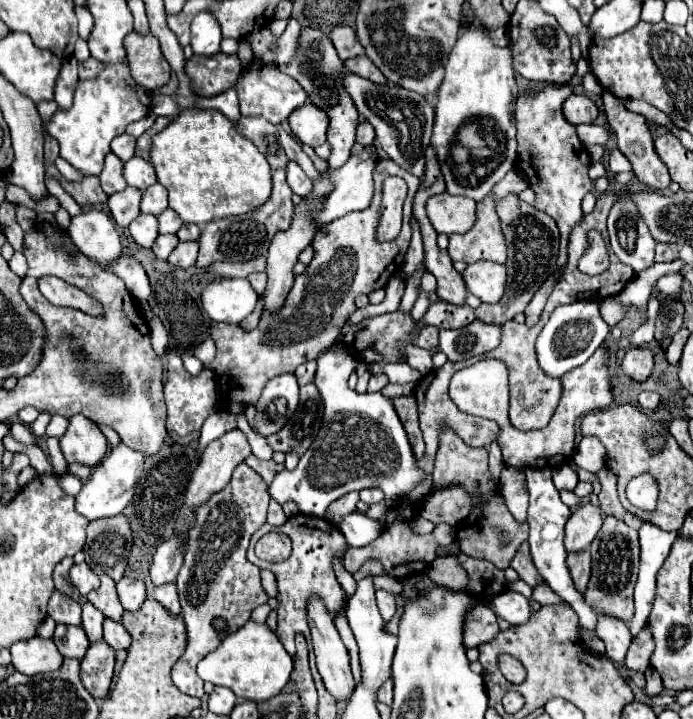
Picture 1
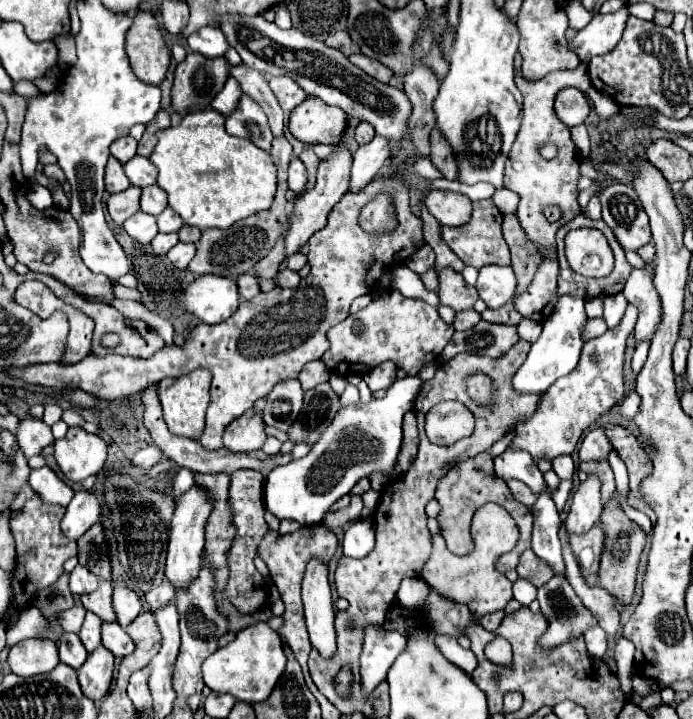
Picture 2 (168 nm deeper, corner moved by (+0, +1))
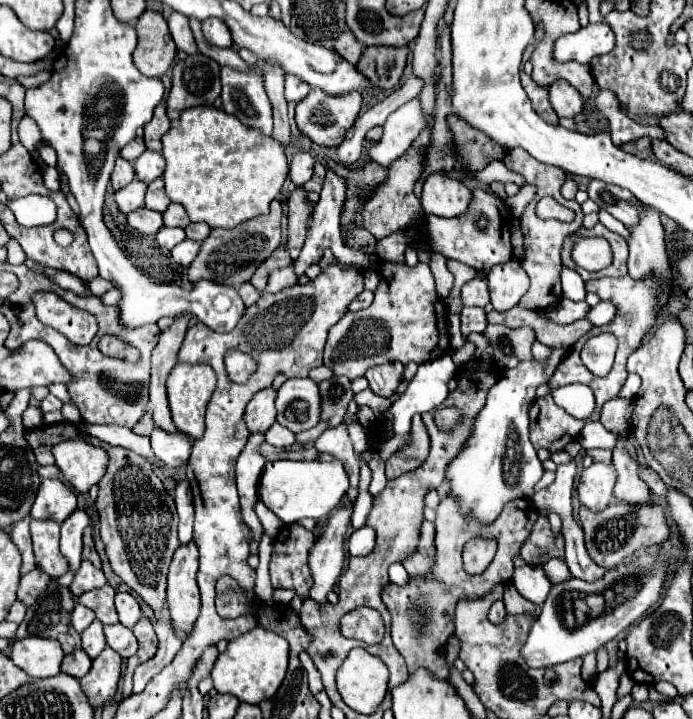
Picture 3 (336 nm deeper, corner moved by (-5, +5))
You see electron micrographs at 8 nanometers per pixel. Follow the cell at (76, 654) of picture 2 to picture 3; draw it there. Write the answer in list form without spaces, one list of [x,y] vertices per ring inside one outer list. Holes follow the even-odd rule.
[[[77,648],[75,652],[67,654],[61,664],[61,672],[71,674],[75,678],[83,678],[89,672],[89,668],[91,668],[91,658],[85,654],[83,648]]]

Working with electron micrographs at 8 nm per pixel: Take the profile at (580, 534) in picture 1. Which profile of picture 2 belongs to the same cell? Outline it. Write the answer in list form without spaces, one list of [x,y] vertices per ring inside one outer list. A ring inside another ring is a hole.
[[[590,474],[580,486],[574,490],[572,506],[566,516],[566,528],[570,534],[584,534],[592,526],[598,524],[602,512],[600,500],[600,478]]]

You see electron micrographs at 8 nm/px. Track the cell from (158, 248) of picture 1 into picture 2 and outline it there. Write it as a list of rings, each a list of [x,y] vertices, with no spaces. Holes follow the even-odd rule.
[[[158,234],[154,240],[152,240],[152,248],[154,248],[154,254],[168,254],[168,250],[172,246],[178,244],[178,234]]]

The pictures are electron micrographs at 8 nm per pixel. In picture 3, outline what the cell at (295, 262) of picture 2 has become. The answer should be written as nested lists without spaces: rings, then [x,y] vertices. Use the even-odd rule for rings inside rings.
[[[289,264],[285,268],[273,270],[273,274],[269,276],[269,284],[267,284],[265,292],[279,292],[279,290],[283,290],[287,286],[293,286],[293,284],[297,284],[297,276],[295,276],[293,264]]]

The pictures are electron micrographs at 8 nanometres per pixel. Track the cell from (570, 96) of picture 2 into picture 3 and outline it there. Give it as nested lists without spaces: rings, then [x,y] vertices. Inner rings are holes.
[[[557,80],[549,86],[551,106],[559,118],[575,118],[583,112],[583,96],[565,80]]]

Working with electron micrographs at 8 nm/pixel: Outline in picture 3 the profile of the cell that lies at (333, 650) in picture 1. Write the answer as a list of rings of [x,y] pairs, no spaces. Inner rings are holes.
[[[341,508],[335,514],[331,514],[323,536],[315,542],[315,546],[309,552],[309,570],[313,576],[313,586],[309,590],[309,596],[317,604],[329,604],[327,594],[333,590],[337,578],[341,576],[345,564],[343,540],[349,520],[351,520],[351,510],[347,508]]]

